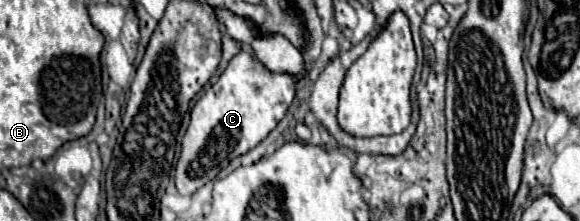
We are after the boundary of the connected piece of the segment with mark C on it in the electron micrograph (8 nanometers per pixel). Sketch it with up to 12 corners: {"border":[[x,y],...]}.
{"border":[[236,54],[194,104],[190,196],[286,116],[296,78]]}

